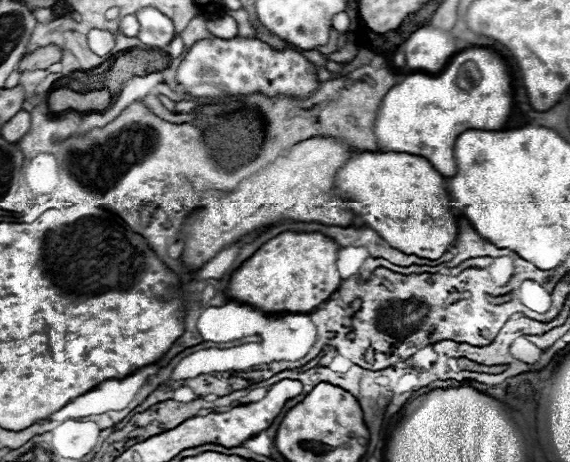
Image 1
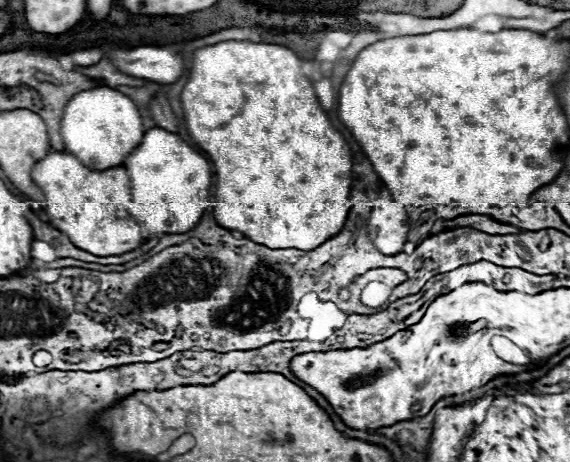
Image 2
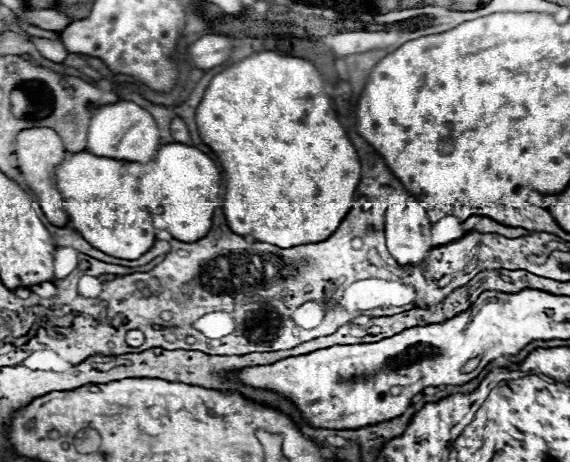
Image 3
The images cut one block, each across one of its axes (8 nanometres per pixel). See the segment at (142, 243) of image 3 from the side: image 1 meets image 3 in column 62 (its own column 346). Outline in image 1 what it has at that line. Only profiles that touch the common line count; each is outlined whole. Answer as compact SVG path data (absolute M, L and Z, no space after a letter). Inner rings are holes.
M360 152L336 172L334 192L340 200L348 200L350 210L362 220L362 226L372 228L404 254L438 260L454 246L456 218L444 188L444 176L422 156L406 152Z

